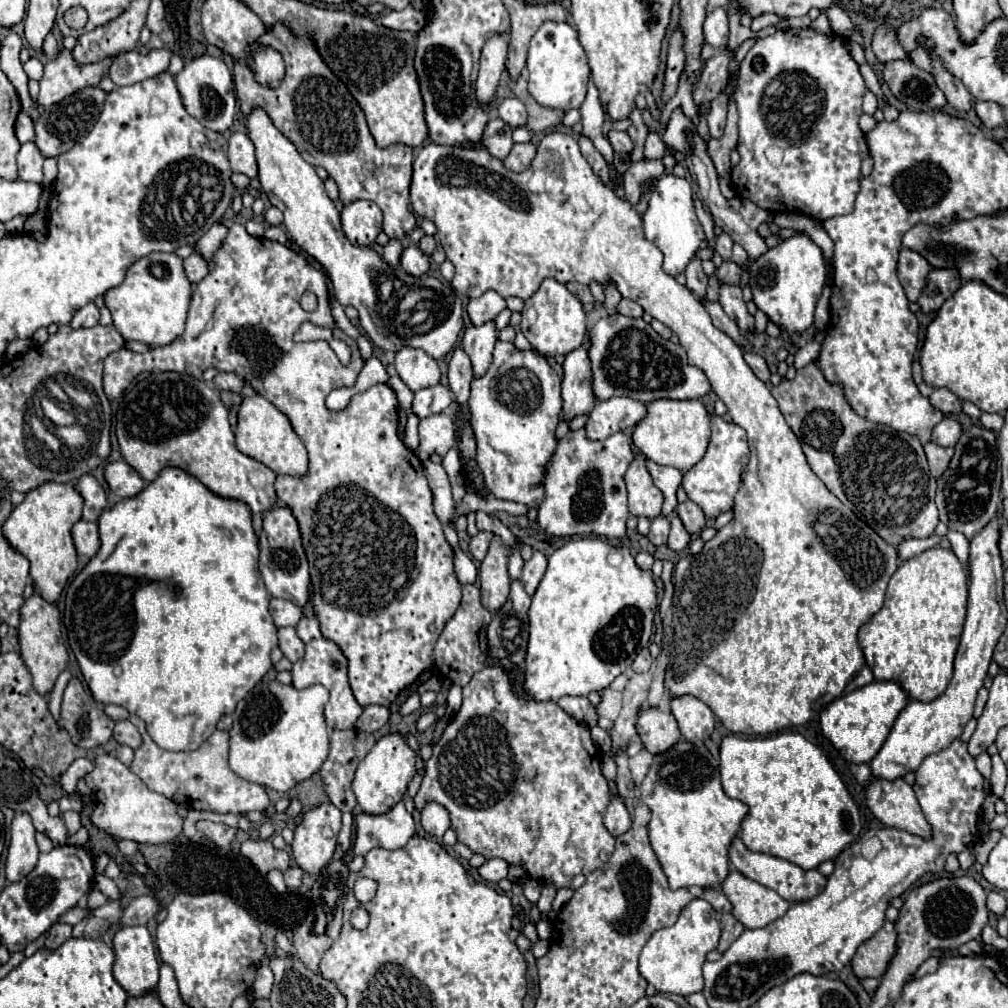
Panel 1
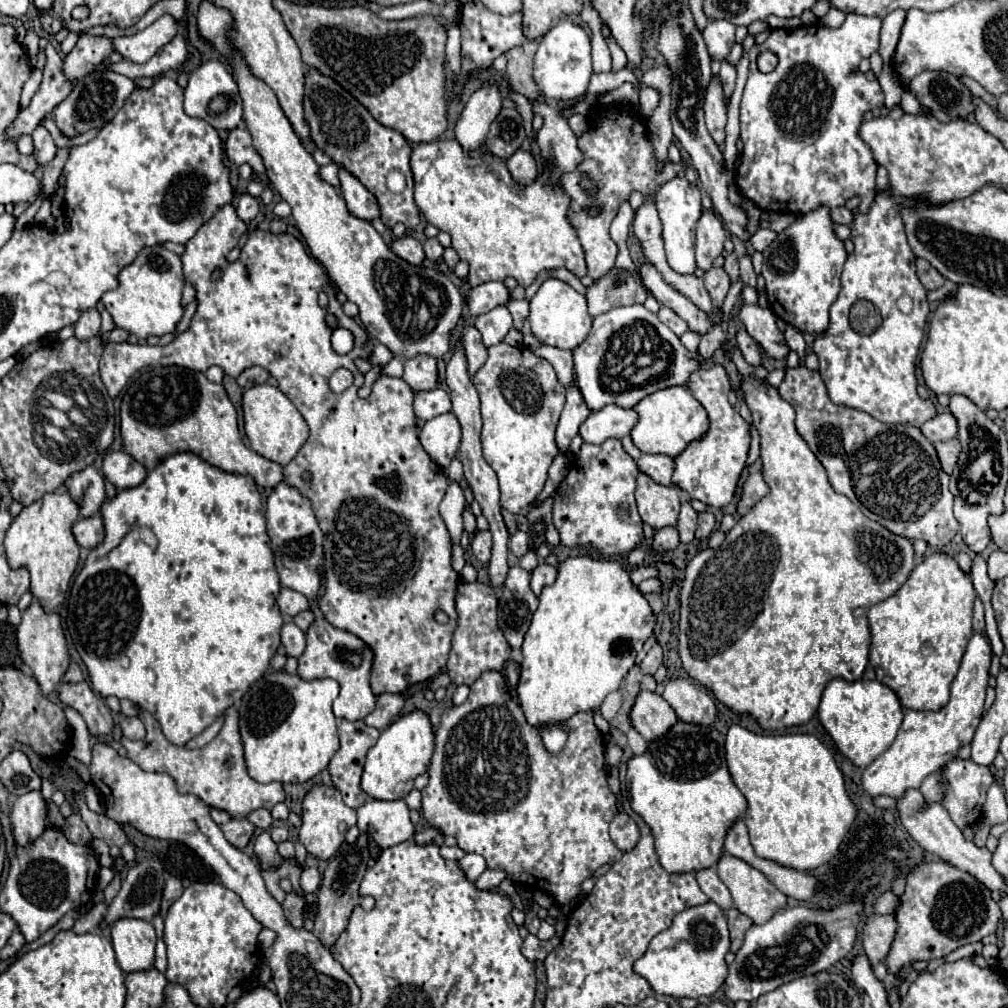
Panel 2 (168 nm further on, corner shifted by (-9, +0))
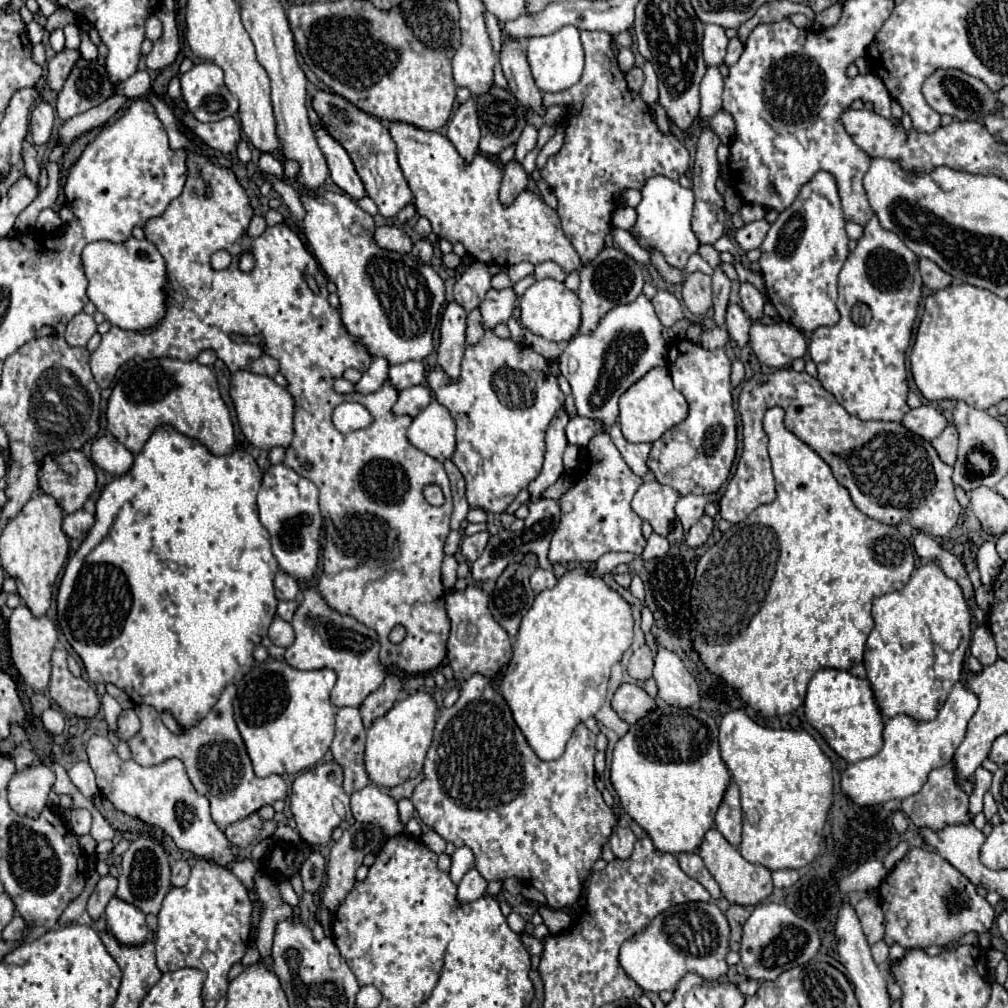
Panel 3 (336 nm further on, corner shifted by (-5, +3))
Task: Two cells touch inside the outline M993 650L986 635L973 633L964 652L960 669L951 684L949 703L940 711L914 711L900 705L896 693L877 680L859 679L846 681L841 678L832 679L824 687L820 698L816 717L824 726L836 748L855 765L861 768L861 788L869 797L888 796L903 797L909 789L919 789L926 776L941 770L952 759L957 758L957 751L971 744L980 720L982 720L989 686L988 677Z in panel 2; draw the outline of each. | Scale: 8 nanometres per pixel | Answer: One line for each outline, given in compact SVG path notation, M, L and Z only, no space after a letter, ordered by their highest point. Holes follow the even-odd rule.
M973 633L968 641L966 652L964 652L960 669L956 674L956 678L951 684L951 693L949 703L942 707L940 711L914 711L905 709L902 724L898 728L898 734L894 738L892 745L878 756L870 765L863 768L861 773L861 788L869 797L876 798L878 796L888 796L895 798L903 797L909 789L919 789L921 783L926 776L941 770L952 759L957 758L957 751L971 744L972 739L980 720L982 720L986 697L986 688L989 686L988 677L990 670L991 656L993 650L990 640L986 635Z
M836 678L824 687L816 717L834 740L836 748L856 768L863 769L892 745L902 724L904 710L896 693L880 681L861 678L849 682Z

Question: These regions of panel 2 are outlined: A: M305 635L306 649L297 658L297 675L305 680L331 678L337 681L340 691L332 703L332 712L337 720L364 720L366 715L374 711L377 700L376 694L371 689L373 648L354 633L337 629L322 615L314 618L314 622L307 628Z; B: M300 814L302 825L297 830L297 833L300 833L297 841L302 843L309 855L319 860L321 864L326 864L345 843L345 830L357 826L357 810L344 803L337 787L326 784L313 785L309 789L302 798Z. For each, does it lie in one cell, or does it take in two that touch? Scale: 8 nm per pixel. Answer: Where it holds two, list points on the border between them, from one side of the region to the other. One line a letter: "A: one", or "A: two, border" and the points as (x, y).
A: one
B: one

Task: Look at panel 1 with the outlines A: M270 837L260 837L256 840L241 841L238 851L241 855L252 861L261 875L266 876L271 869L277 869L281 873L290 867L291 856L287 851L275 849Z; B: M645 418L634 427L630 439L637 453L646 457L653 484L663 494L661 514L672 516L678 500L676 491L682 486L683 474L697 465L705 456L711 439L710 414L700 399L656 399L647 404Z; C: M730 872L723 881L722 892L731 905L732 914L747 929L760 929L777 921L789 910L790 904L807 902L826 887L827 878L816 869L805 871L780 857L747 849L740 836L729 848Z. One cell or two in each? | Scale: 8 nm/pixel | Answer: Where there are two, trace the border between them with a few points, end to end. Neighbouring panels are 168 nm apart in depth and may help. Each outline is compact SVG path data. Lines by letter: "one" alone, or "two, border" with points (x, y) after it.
A: one
B: two, border (646, 460), (650, 459), (659, 464), (674, 466), (683, 473)
C: two, border (731, 869), (736, 869), (748, 878), (772, 888), (790, 903)

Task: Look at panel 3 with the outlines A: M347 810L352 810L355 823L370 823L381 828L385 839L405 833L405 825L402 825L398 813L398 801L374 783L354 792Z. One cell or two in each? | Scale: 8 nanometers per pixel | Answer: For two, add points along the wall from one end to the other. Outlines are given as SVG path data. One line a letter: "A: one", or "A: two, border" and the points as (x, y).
A: one

